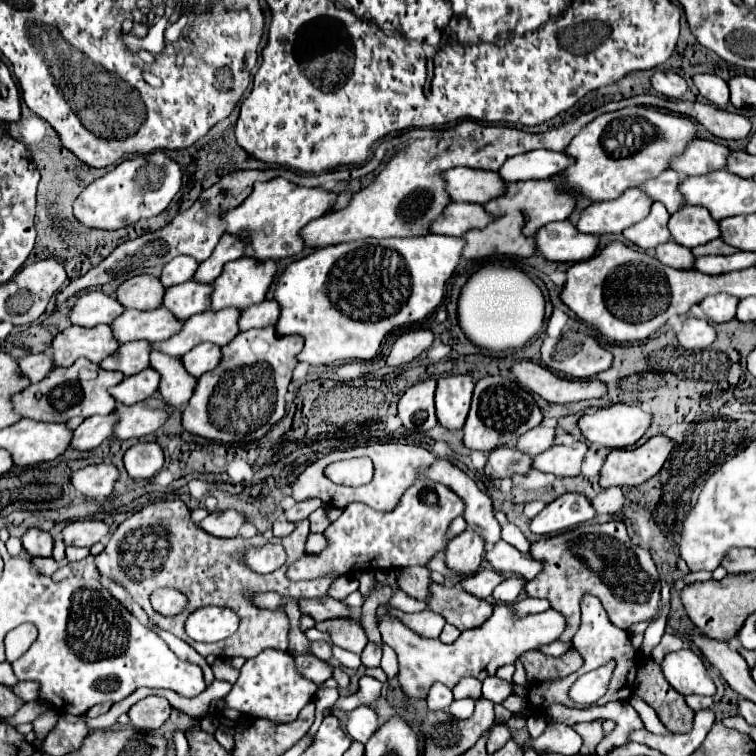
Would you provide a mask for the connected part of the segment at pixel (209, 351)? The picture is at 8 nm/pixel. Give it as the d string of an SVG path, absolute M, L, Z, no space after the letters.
M202 343L202 345L194 347L192 351L188 351L182 357L182 363L190 375L200 377L202 373L214 369L214 365L218 365L220 359L222 359L222 347L220 345Z

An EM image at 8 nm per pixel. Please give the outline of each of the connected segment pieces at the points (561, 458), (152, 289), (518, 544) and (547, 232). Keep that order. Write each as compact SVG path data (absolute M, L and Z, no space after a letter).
M582 441L572 445L550 447L534 457L534 469L544 473L554 473L560 477L574 477L580 473L580 465L584 461L586 451L588 447Z
M138 275L138 277L132 277L132 279L124 281L118 287L116 299L126 309L150 311L150 309L162 305L164 291L166 289L164 289L160 277L154 277L154 275Z
M508 523L506 527L502 527L502 539L506 541L506 543L510 543L512 547L516 547L518 551L522 551L522 553L526 553L526 551L530 551L530 541L522 535L522 531L516 527L516 525L512 525L512 523Z
M558 221L558 223L544 225L536 233L534 241L538 245L538 253L542 253L546 259L570 261L570 263L590 259L600 245L598 235L578 233L576 225L572 225L570 221Z

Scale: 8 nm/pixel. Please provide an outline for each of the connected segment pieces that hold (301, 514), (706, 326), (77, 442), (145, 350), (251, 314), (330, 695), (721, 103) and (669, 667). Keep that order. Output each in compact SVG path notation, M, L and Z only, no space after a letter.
M310 497L310 499L304 499L300 503L294 503L288 511L284 511L284 517L292 523L298 523L298 521L306 519L312 511L316 511L320 505L322 505L322 501L318 497Z
M688 317L682 323L682 329L676 333L676 339L684 349L707 349L714 343L716 331L708 321Z
M108 413L108 415L92 415L90 419L84 419L84 423L74 431L72 437L72 449L80 451L90 451L98 447L102 441L110 439L114 433L114 425L118 423L118 415Z
M132 341L132 343L124 343L120 345L120 349L106 357L100 367L108 369L108 371L122 371L124 375L136 375L144 369L150 367L150 343L148 341Z
M266 299L250 309L244 309L240 317L240 331L274 325L278 321L278 313L280 313L278 301L272 301L272 299Z
M322 688L317 690L315 694L315 721L312 724L311 728L308 731L310 736L315 736L318 731L319 726L321 725L324 716L323 711L326 708L332 707L339 697L339 692L337 688Z
M696 75L694 83L698 87L698 91L714 105L718 107L726 107L730 103L730 91L728 91L728 83L716 75Z
M680 649L666 655L660 669L666 681L684 697L716 693L716 685L708 677L702 659L692 649Z

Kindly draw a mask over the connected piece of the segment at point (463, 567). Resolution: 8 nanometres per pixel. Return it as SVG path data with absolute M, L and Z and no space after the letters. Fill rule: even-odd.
M470 529L462 531L454 539L450 539L450 543L446 547L448 569L452 569L454 573L460 573L460 575L476 573L478 565L482 561L484 547L486 547L486 543L482 541L482 537L478 537L478 533L470 531Z

